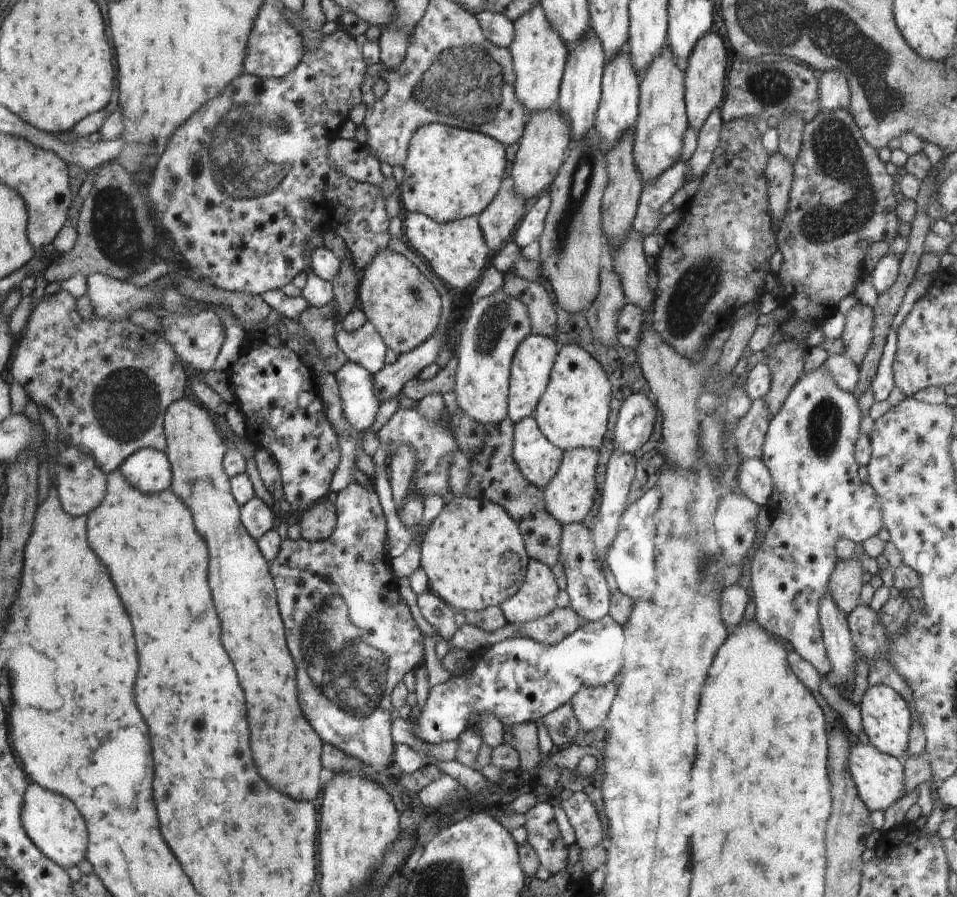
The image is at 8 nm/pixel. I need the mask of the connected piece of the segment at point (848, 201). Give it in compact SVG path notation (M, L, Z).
M848 108L820 111L803 128L801 149L793 162L793 181L787 213L771 228L783 256L780 272L776 273L784 286L784 290L778 294L779 306L786 305L793 312L791 318L780 327L786 332L783 341L791 340L807 349L807 327L803 326L806 320L818 318L824 310L836 306L844 296L855 290L868 246L881 240L892 242L894 236L898 236L896 232L901 222L898 222L894 212L898 200L894 200L894 190L890 188L892 178L880 162L878 152L872 152L872 147L862 137Z

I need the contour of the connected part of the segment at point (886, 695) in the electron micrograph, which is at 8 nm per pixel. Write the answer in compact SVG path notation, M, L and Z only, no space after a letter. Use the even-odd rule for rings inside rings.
M874 685L868 687L863 696L861 708L861 723L863 731L869 738L870 744L874 745L879 751L887 755L892 755L899 760L903 760L908 748L910 738L912 716L899 691L886 685Z

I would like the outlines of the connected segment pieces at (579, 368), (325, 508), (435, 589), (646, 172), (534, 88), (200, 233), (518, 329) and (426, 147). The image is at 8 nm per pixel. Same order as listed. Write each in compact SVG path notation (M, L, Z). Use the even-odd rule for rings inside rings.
M580 344L564 345L559 347L556 370L551 370L548 388L532 416L546 440L560 450L599 449L607 429L610 399L611 380L600 362Z
M328 499L309 506L300 518L302 539L316 542L330 537L334 532L335 520L335 504Z
M458 495L424 530L420 567L428 577L429 590L452 608L479 611L502 604L523 588L529 565L525 542L520 526L503 507Z
M666 45L641 76L638 95L638 118L633 129L634 157L641 175L651 182L659 174L680 160L682 139L690 125L687 104L684 104L684 70L676 64L675 54Z
M540 2L524 13L518 21L514 21L513 25L515 35L509 49L511 54L516 54L515 94L530 114L532 111L548 110L559 100L559 88L570 49L552 26Z
M338 28L332 34L322 35L322 42L317 49L303 48L302 56L291 73L283 77L259 77L258 75L244 72L232 81L223 93L210 103L204 105L190 121L180 126L175 132L175 137L166 152L161 156L155 170L155 178L150 184L149 196L153 202L156 214L160 216L159 230L168 232L177 242L182 256L199 270L199 274L206 280L210 280L217 287L229 291L242 291L253 295L264 294L267 290L282 290L289 282L292 282L300 273L312 271L312 251L308 246L316 242L316 233L320 235L336 232L344 241L347 249L352 254L353 262L362 271L368 263L384 247L388 247L388 214L384 210L384 196L378 186L352 180L347 174L340 172L329 159L328 145L332 144L342 123L349 119L350 111L360 104L362 100L362 84L367 74L368 62L363 57L362 47L355 38L347 33L344 28ZM324 218L328 218L329 224L321 224Z
M500 289L473 302L463 323L456 350L457 371L453 390L457 404L471 419L484 426L495 425L507 416L511 364L516 349L530 334L529 310L519 298Z
M440 123L419 126L411 138L399 198L408 213L422 213L437 223L477 217L494 200L506 170L506 148L491 136Z

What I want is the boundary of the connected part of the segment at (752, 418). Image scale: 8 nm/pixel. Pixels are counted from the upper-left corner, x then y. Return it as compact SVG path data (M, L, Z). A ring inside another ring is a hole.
M765 396L751 401L749 411L737 422L733 432L735 447L740 458L761 458L770 419L771 412Z

